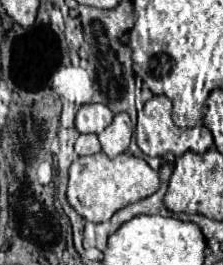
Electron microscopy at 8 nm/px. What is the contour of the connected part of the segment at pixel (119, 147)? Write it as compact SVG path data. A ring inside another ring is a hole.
M117 113L109 127L105 127L103 133L99 133L99 143L103 147L103 153L107 157L117 157L129 149L133 137L131 119L127 113Z

